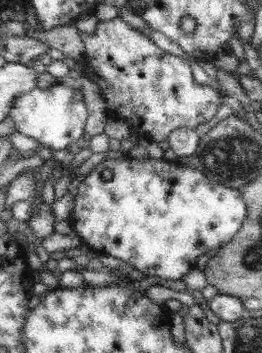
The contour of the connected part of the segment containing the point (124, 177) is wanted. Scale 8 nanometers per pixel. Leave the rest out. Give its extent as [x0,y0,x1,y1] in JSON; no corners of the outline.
[70,155,246,282]

